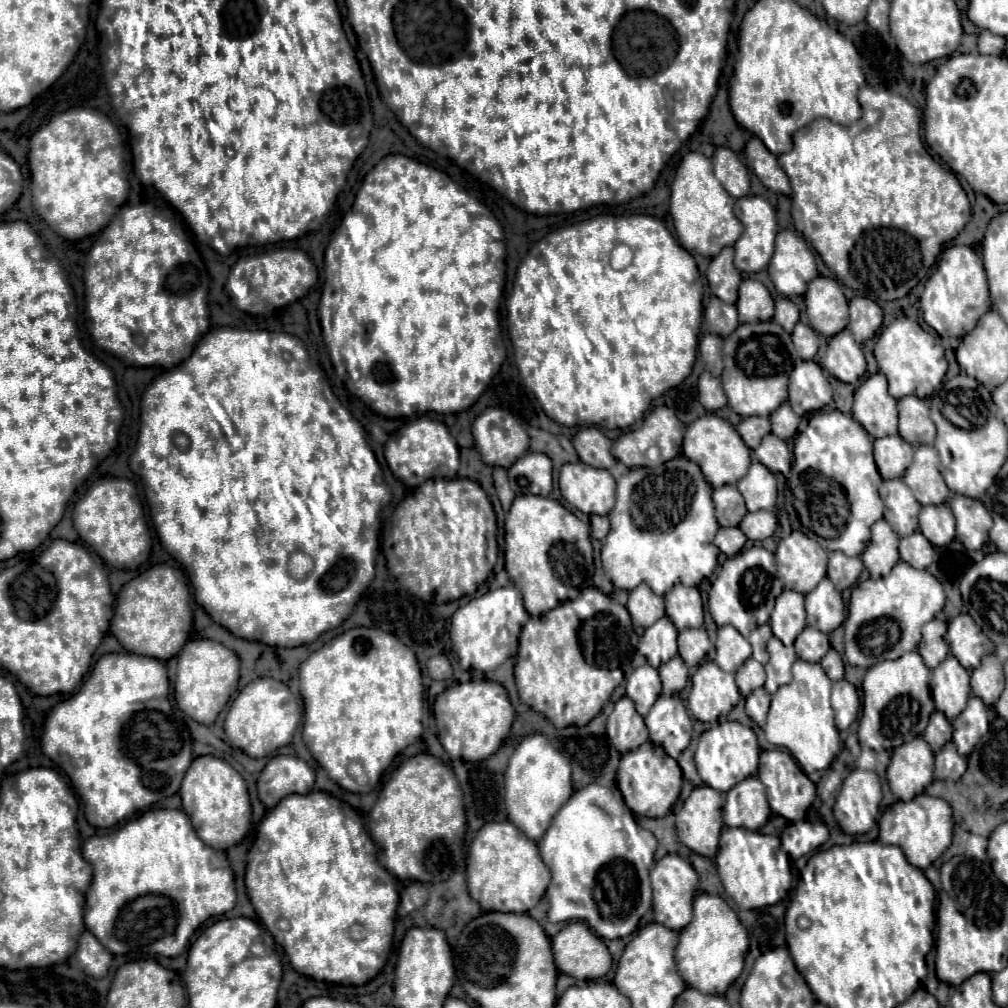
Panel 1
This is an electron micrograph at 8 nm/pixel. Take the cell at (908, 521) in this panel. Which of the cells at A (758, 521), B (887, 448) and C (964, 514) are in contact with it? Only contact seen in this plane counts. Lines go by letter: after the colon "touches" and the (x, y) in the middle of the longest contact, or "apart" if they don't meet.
A: apart
B: touches (892, 479)
C: apart

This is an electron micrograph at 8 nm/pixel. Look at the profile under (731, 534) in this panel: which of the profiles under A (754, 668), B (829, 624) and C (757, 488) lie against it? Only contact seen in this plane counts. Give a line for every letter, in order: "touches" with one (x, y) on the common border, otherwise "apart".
A: apart
B: apart
C: apart

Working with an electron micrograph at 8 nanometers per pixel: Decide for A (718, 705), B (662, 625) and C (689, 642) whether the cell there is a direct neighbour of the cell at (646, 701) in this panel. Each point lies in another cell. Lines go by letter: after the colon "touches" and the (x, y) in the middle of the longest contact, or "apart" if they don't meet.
A: apart
B: touches (652, 665)
C: apart

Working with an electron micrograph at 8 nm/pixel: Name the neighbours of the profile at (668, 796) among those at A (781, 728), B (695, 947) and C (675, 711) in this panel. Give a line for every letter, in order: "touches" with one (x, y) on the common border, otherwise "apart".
A: apart
B: apart
C: touches (663, 749)

